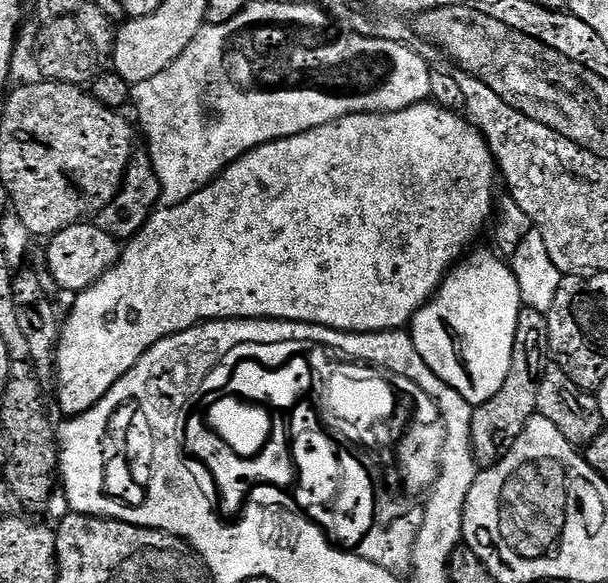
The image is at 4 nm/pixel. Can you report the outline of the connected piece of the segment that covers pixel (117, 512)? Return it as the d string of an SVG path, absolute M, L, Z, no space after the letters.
M76 415L68 418L67 423L58 424L57 442L59 444L58 478L63 481L63 491L67 494L67 503L76 515L97 515L101 519L120 519L123 523L131 523L131 507L139 507L139 503L113 503L101 495L101 471L103 471L103 455L93 447L93 443L83 443L83 431L87 429L85 417Z

